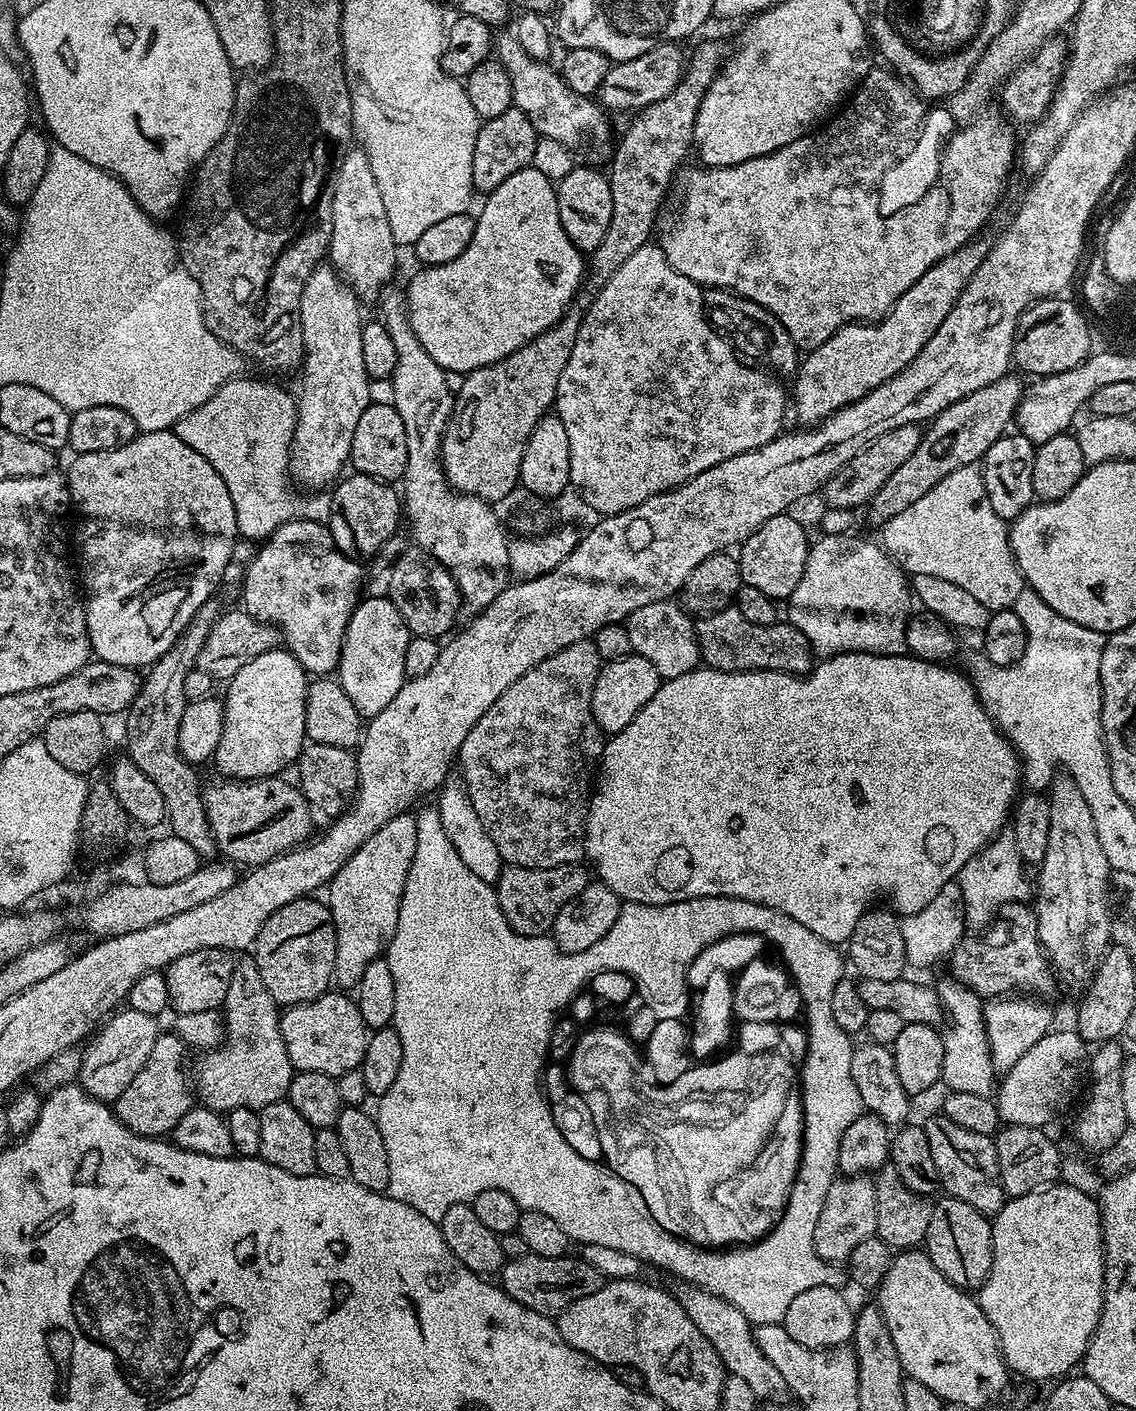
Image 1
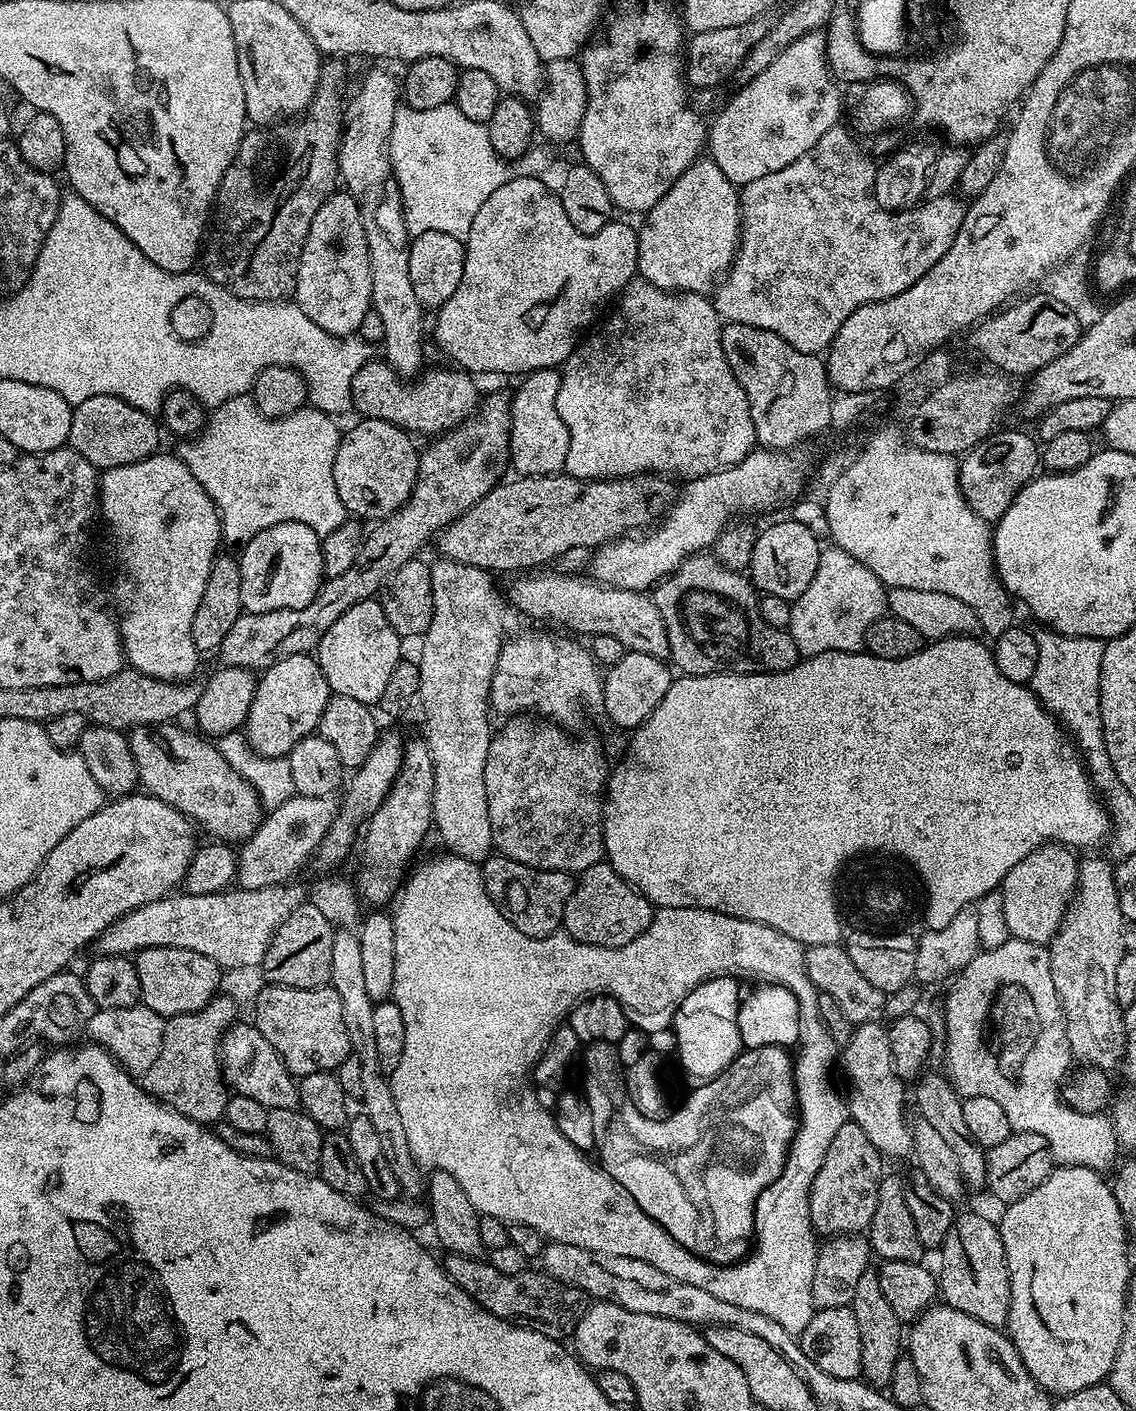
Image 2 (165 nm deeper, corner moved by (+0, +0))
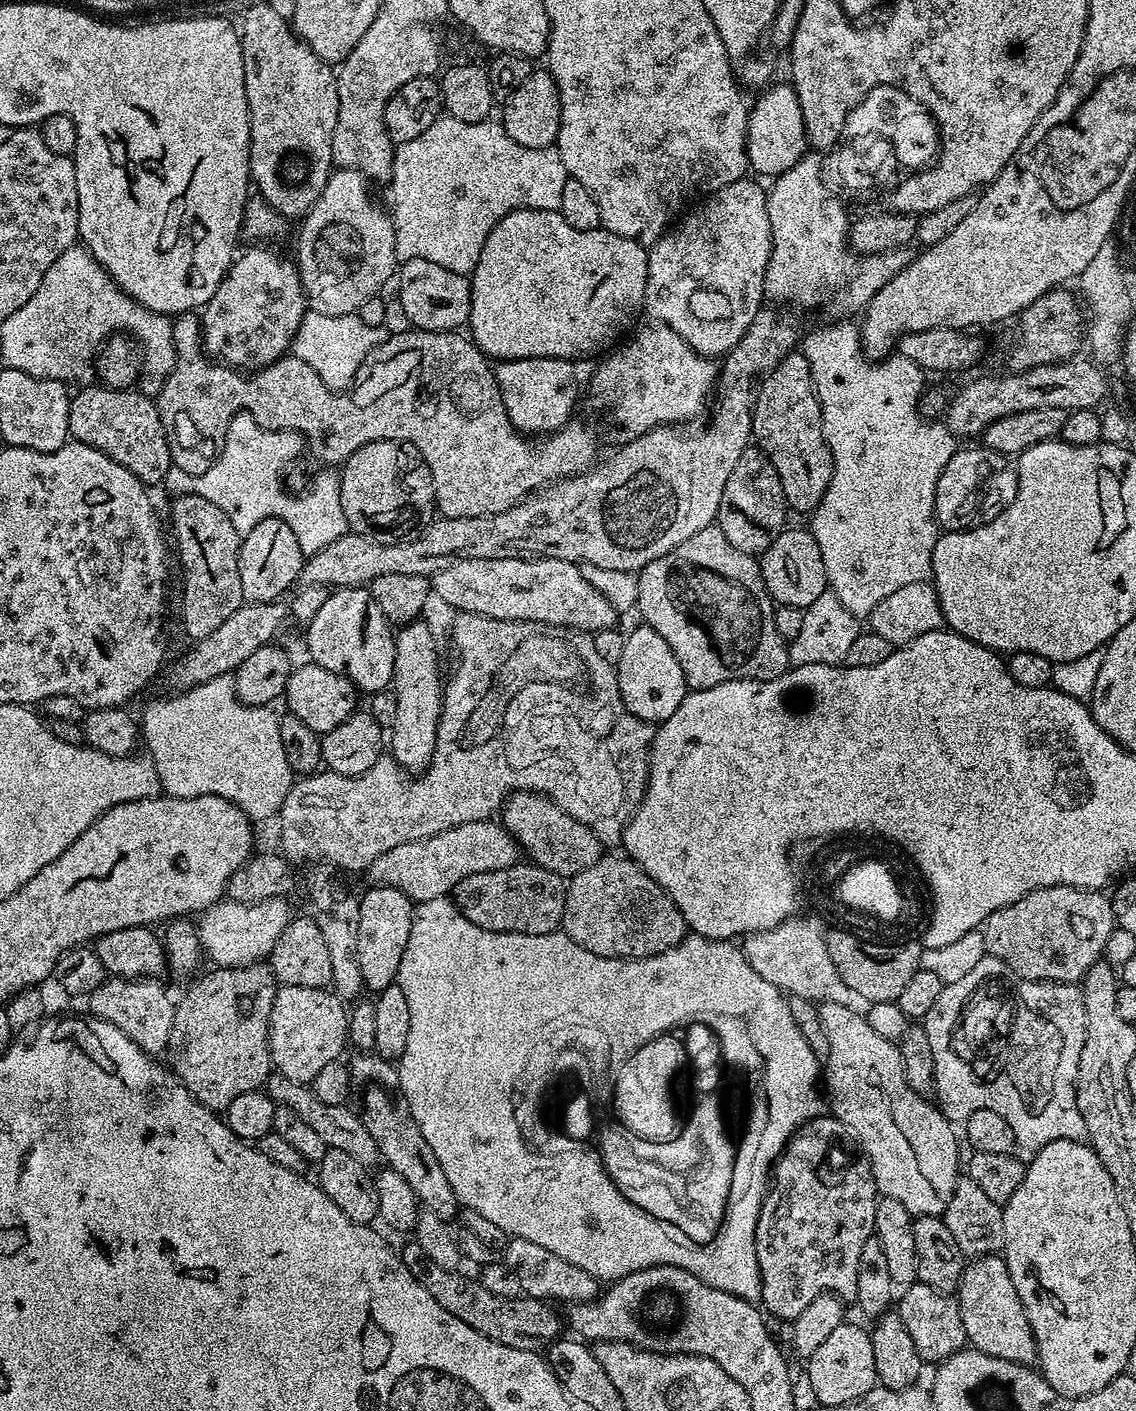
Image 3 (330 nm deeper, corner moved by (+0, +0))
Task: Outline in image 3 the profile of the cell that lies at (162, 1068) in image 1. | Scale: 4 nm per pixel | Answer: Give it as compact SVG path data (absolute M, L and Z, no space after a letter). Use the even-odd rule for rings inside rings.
M264 962L237 968L213 967L211 971L205 976L197 975L191 981L193 984L189 986L188 993L178 1000L167 1051L172 1052L170 1068L176 1079L186 1086L199 1104L220 1114L227 1110L234 1098L238 1098L238 1094L257 1091L273 1071L272 1055L268 1049L268 1019L278 981L271 967Z

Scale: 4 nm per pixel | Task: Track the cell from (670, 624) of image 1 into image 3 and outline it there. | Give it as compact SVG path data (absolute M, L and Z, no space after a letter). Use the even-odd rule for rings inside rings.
M466 558L453 560L442 570L430 577L430 588L444 604L456 608L457 613L469 612L486 618L499 620L525 620L549 624L555 628L579 628L580 631L595 634L613 627L618 613L601 592L580 573L580 565L565 560L523 560L522 558Z

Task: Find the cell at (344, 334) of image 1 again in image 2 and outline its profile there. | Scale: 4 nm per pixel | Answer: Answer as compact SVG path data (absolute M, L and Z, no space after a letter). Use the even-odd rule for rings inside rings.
M337 190L322 202L306 242L302 246L296 275L294 302L322 330L332 336L351 337L359 333L362 318L372 306L370 254L366 246L366 230L362 230L362 214L356 199L347 190Z

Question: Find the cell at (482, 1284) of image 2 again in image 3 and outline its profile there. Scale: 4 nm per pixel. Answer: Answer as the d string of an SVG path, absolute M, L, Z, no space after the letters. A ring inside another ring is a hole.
M408 1242L408 1245L402 1248L402 1259L406 1270L410 1270L416 1281L426 1286L426 1290L430 1290L434 1302L438 1302L442 1310L450 1310L454 1318L462 1318L466 1326L474 1326L474 1330L486 1334L486 1338L522 1350L540 1350L561 1339L562 1316L552 1309L555 1307L551 1303L534 1300L523 1294L514 1300L490 1294L490 1290L486 1290L486 1286L482 1286L479 1279L472 1277L471 1280L468 1276L460 1276L459 1271L451 1272L438 1266L438 1262L432 1261L426 1250L422 1250L422 1246L415 1242Z

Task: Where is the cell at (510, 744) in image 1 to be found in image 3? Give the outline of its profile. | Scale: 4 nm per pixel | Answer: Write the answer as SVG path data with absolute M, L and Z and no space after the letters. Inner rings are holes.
M513 792L507 797L502 805L502 823L531 863L565 878L582 874L582 870L594 866L606 852L605 845L600 843L590 826L572 818L539 792Z

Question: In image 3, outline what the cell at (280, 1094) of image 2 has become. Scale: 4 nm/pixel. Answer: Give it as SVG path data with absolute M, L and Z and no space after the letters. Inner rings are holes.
M279 1074L269 1075L266 1081L266 1091L268 1097L276 1105L282 1108L292 1108L294 1114L298 1114L298 1118L303 1118L319 1134L328 1149L337 1148L343 1150L345 1154L354 1154L354 1158L358 1158L366 1166L372 1166L372 1163L378 1160L374 1138L370 1138L370 1130L366 1130L364 1121L353 1109L351 1112L344 1104L322 1102L322 1098L318 1098L312 1092L311 1087L298 1082L290 1082L290 1078Z

